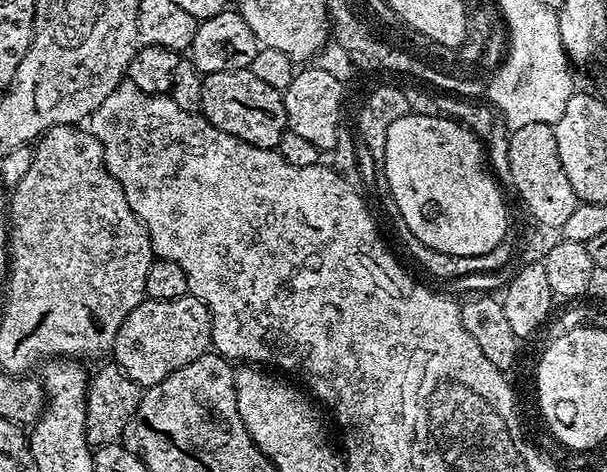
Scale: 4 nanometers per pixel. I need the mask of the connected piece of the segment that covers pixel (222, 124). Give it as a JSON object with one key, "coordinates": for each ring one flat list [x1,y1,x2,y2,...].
{"coordinates":[[250,69,206,73,203,78,200,113,211,125,218,127,218,131,226,131,226,135,234,135,239,141,245,141,254,147,276,149,279,146,282,135,289,132,281,90,262,83]]}

